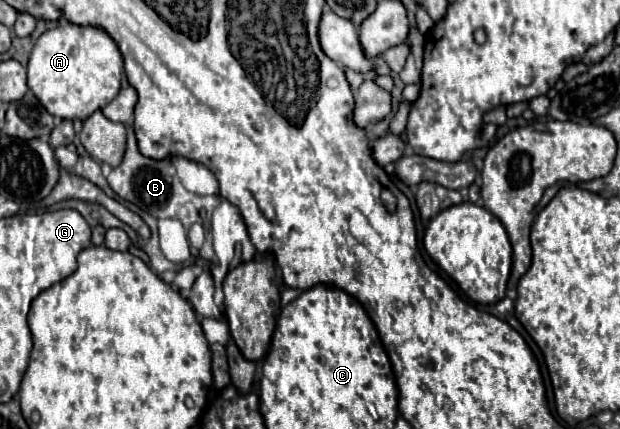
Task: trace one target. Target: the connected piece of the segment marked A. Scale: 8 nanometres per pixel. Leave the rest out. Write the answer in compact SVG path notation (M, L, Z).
M63 23L63 27L47 29L37 43L33 45L29 65L27 65L27 85L35 93L35 97L41 101L41 105L53 115L61 119L81 119L85 121L93 111L103 109L121 87L123 77L123 57L119 53L117 43L109 37L107 31L101 27L83 27L75 23Z

